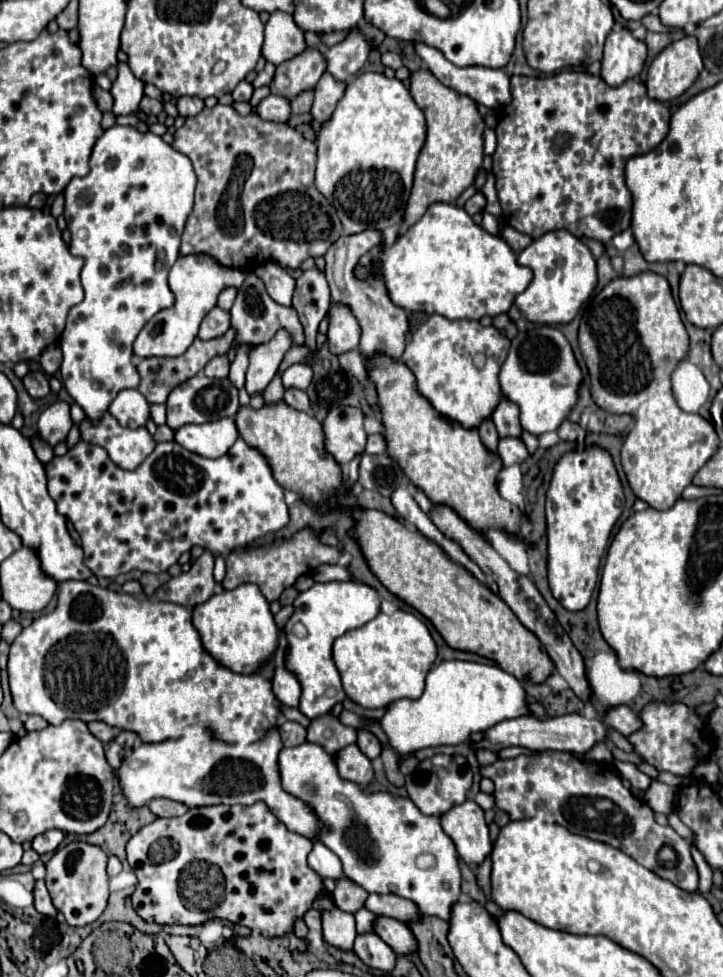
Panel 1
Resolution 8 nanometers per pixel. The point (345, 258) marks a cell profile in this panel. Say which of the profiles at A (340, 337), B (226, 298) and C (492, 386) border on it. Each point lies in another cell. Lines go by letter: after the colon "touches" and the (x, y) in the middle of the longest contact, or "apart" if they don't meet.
A: touches (355, 317)
B: apart
C: touches (404, 345)

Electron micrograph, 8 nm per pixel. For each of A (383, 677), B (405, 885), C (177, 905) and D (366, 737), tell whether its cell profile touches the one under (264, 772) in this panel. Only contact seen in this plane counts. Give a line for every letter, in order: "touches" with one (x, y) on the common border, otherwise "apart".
A: apart
B: touches (299, 798)
C: touches (267, 807)
D: apart

